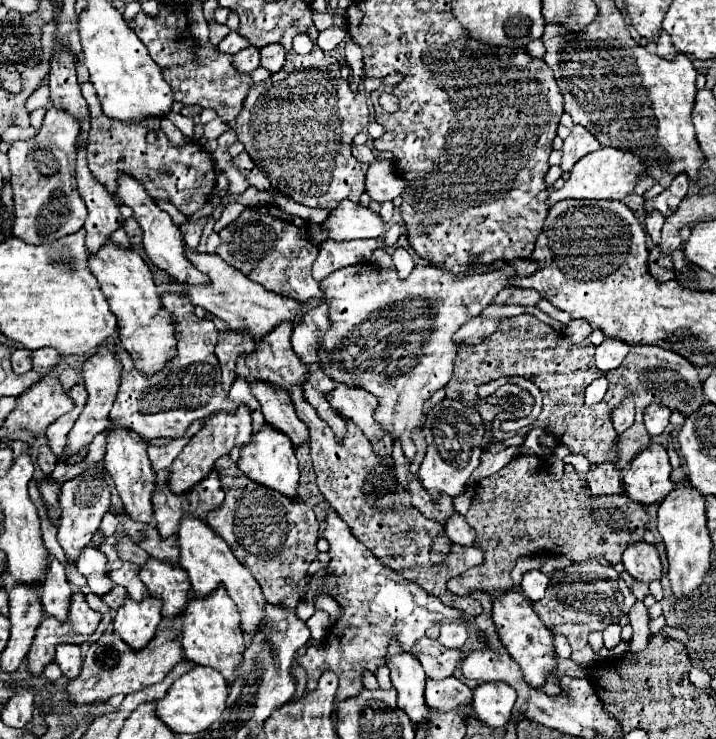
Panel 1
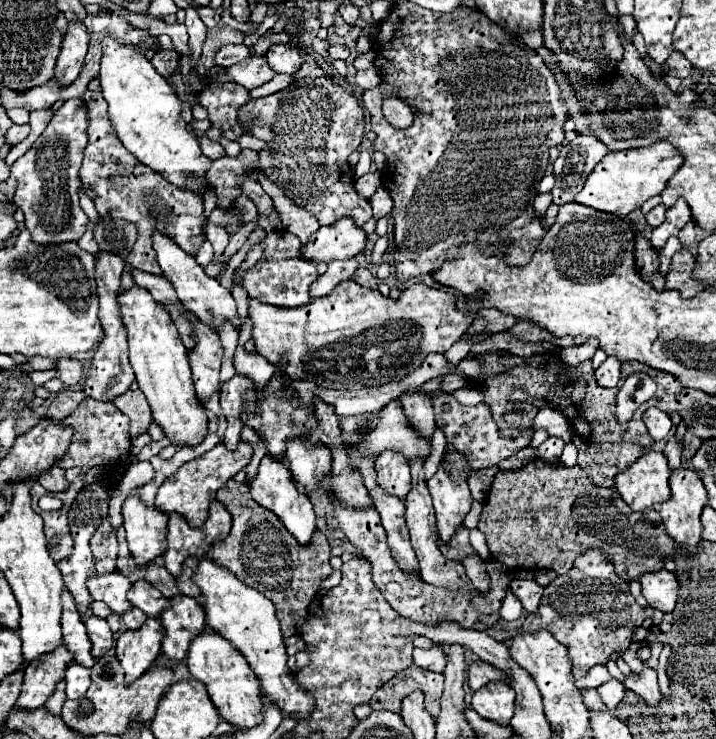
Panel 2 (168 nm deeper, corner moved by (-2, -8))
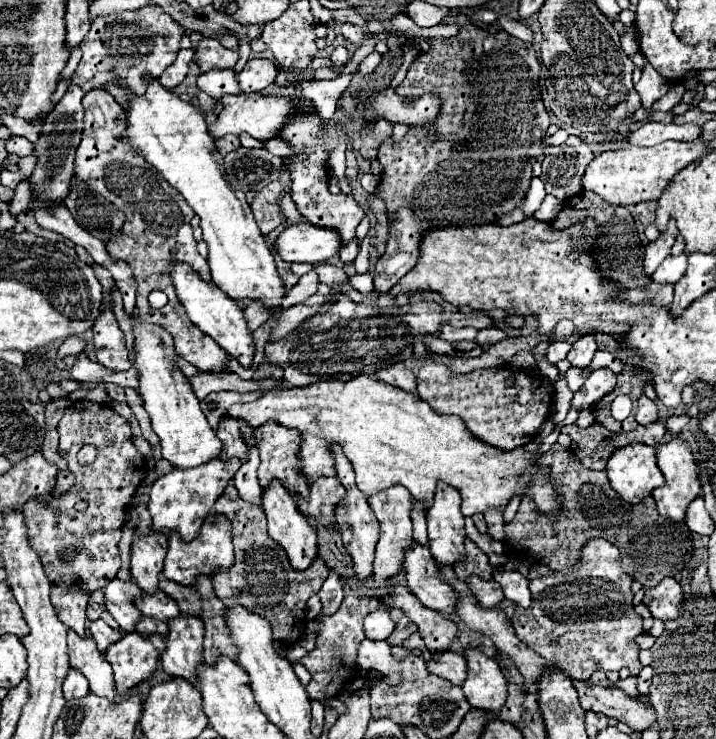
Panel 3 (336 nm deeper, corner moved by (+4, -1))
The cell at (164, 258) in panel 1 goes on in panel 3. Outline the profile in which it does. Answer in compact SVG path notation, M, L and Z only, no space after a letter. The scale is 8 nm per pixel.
M173 261L173 265L171 265L171 281L173 281L173 287L175 287L179 301L183 303L183 307L187 311L187 317L203 333L207 333L219 347L223 347L229 355L233 355L243 367L249 367L251 357L255 353L255 347L253 347L253 337L251 337L247 323L245 323L245 317L243 317L243 309L237 305L237 301L227 297L211 281L201 279L201 275L195 273L191 269L191 265L185 265L179 261Z

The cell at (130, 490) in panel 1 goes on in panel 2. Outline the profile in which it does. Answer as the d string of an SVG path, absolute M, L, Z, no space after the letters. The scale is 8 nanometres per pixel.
M133 492L123 502L123 526L135 564L143 568L167 550L167 522L169 516L157 508L143 504Z

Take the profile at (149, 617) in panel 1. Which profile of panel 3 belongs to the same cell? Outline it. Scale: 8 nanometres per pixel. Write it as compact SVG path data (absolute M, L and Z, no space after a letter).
M127 633L117 643L109 645L105 659L113 667L117 691L123 695L131 687L149 679L155 671L157 659L165 649L165 639L161 635L141 637L141 633Z

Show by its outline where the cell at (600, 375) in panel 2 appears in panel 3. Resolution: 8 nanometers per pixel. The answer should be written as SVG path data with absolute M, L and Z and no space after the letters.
M597 369L587 377L583 387L573 395L571 407L573 409L589 409L603 395L607 395L613 387L615 387L615 373L611 369Z

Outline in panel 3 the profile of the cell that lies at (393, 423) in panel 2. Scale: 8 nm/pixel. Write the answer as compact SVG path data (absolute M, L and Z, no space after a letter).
M359 375L347 383L319 381L309 387L269 391L253 403L231 405L227 415L245 419L251 427L259 427L273 419L285 427L299 429L303 435L303 445L299 449L301 471L309 481L321 475L335 475L335 461L327 449L327 445L335 441L343 447L343 453L357 473L357 487L363 489L367 497L393 483L401 483L415 499L423 499L429 509L437 481L445 481L459 489L463 515L505 507L515 493L533 497L537 511L545 515L555 515L561 509L557 491L547 483L545 471L531 463L531 453L537 451L539 441L531 441L513 451L493 449L491 445L477 441L459 417L437 415L413 393L405 393L367 375Z

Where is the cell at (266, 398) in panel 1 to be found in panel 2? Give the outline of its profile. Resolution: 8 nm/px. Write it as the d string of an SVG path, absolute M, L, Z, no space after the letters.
M291 440L287 444L287 462L291 476L303 492L313 492L327 474L331 474L331 450L321 444L303 444L303 440Z

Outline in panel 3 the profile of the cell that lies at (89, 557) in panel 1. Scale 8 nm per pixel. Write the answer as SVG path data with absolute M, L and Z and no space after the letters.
M115 577L115 581L109 581L109 585L103 587L105 595L105 607L115 617L121 629L135 631L135 623L141 617L137 607L133 605L133 599L139 597L143 591L133 581L121 581Z

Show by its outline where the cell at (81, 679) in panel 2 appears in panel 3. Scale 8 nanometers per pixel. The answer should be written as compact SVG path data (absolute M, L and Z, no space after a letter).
M69 669L63 681L63 693L65 693L65 699L85 697L89 693L89 683L85 681L85 675L77 673L77 669Z

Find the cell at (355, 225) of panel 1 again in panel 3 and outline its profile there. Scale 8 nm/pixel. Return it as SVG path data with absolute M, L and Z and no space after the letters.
M309 223L285 227L275 241L277 253L287 263L323 263L339 253L341 237L335 229L319 229Z

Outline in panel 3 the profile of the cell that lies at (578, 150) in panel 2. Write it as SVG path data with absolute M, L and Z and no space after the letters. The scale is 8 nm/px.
M571 135L569 141L577 141L577 143L547 147L543 159L541 181L545 183L545 191L555 195L559 201L569 201L571 197L583 191L581 177L589 161L595 157L593 147L581 137Z

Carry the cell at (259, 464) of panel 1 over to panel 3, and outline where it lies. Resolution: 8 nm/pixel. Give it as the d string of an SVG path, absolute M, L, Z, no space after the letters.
M273 481L273 485L269 485L269 489L263 489L261 495L261 505L263 511L267 515L267 523L269 523L269 537L273 537L287 553L293 569L307 569L313 561L313 557L317 555L317 533L315 529L309 525L307 517L297 509L297 503L293 501L291 493L285 491L285 487L277 481Z

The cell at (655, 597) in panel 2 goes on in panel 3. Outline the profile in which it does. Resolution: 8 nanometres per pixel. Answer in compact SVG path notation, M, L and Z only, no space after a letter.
M665 577L653 589L645 589L643 603L649 607L651 615L657 619L677 619L683 601L681 585L673 577Z

